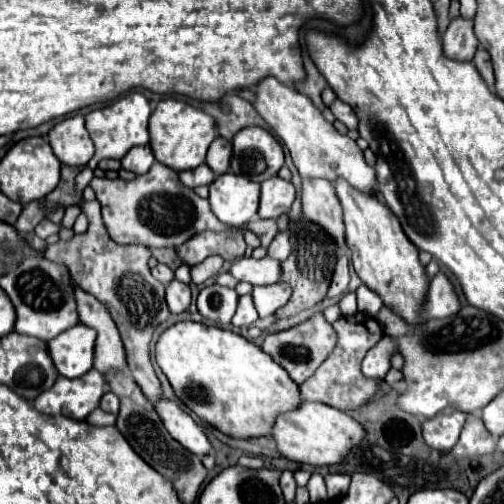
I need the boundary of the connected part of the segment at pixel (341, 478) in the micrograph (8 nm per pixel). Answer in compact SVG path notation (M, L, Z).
M335 473L335 475L327 475L325 483L327 483L329 499L341 499L345 495L345 491L349 491L351 477L345 473Z

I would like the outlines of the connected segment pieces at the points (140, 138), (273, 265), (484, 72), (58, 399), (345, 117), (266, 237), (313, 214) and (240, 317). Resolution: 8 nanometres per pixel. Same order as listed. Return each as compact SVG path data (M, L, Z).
M127 93L127 95L119 97L117 101L87 113L85 127L87 127L87 131L95 143L95 149L97 149L97 153L87 166L96 169L101 159L121 160L127 155L127 151L131 147L147 145L149 143L149 131L147 131L149 115L151 115L151 107L149 107L149 101L143 93Z
M241 257L233 261L233 265L229 267L229 273L237 281L247 281L251 285L271 285L279 281L279 275L281 275L279 265L281 263L271 257L263 257L263 259Z
M483 47L477 49L477 53L475 53L475 57L473 57L473 63L475 63L475 67L479 69L481 77L485 79L485 83L489 85L489 89L493 91L493 83L495 83L495 77L493 77L493 65L491 65L489 53L487 53Z
M95 369L87 371L79 379L59 377L49 391L35 399L35 407L47 415L61 413L71 419L85 419L93 409L99 407L105 389L107 381Z
M335 99L331 105L329 105L331 113L335 115L335 119L339 119L341 123L345 123L349 129L355 129L357 127L357 117L355 113L351 111L351 107L347 103L343 103L341 99Z
M253 219L247 223L247 229L253 231L261 239L263 247L267 247L271 239L277 235L277 225L273 219Z
M303 179L301 183L303 215L321 225L339 247L345 245L345 225L341 219L341 205L331 181Z
M243 295L239 297L239 305L237 305L237 313L233 317L233 325L235 327L251 327L255 321L259 319L255 307L253 307L253 299L251 295Z

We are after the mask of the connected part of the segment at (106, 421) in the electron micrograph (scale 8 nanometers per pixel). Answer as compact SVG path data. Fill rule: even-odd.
M93 411L87 419L91 425L115 425L115 415L113 413L107 413L107 411Z

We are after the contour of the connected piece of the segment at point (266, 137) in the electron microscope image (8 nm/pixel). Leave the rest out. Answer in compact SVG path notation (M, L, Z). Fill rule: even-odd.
M245 127L233 137L231 171L257 183L277 175L283 167L281 143L263 127Z

